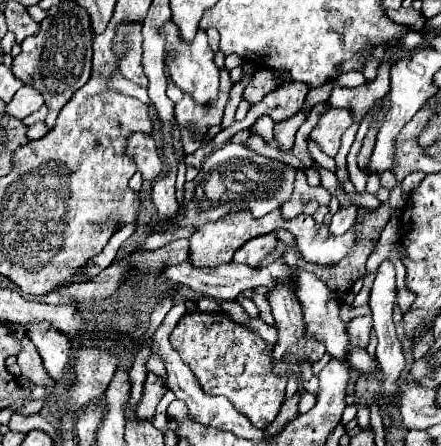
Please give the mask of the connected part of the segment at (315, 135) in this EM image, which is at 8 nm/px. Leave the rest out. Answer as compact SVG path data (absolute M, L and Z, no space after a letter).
M330 108L314 126L314 130L310 132L310 138L322 148L322 152L334 158L340 148L340 138L344 130L348 130L352 124L354 124L354 118L350 110Z

